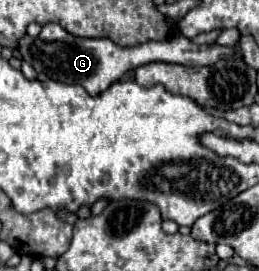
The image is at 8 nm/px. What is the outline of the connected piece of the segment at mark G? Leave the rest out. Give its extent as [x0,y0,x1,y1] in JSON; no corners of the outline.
[18,23,236,97]

